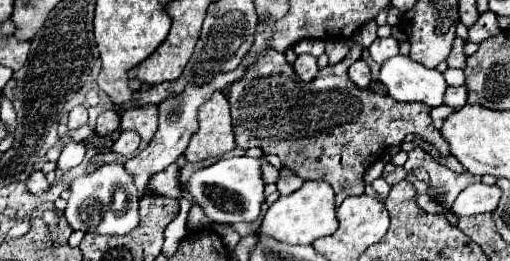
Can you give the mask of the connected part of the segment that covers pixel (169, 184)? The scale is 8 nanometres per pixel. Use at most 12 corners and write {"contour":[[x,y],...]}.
{"contour":[[171,164],[147,182],[151,196],[181,198],[179,166]]}

